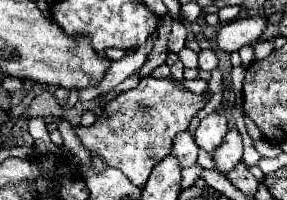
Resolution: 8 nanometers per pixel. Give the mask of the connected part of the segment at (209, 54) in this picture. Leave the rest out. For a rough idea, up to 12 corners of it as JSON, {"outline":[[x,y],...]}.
{"outline":[[214,50],[198,54],[198,66],[202,70],[214,70],[218,56]]}

